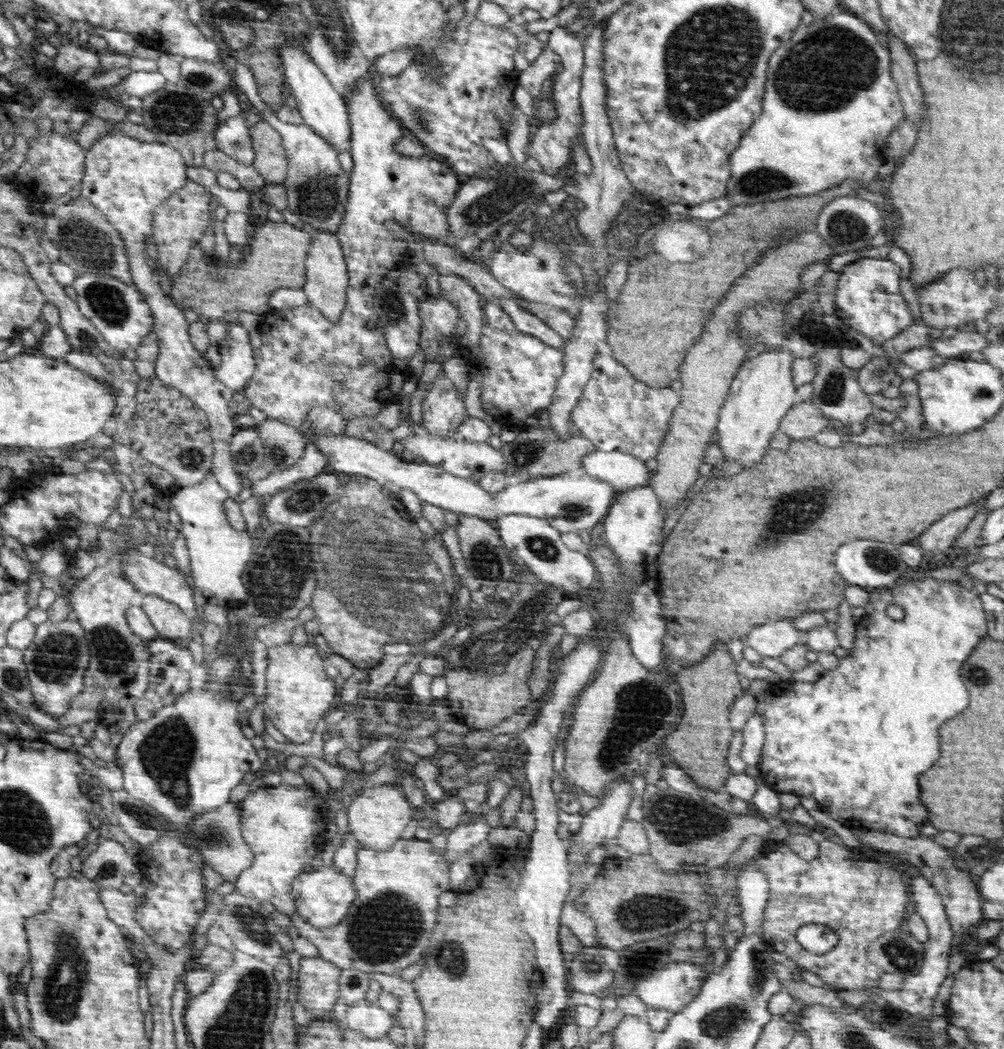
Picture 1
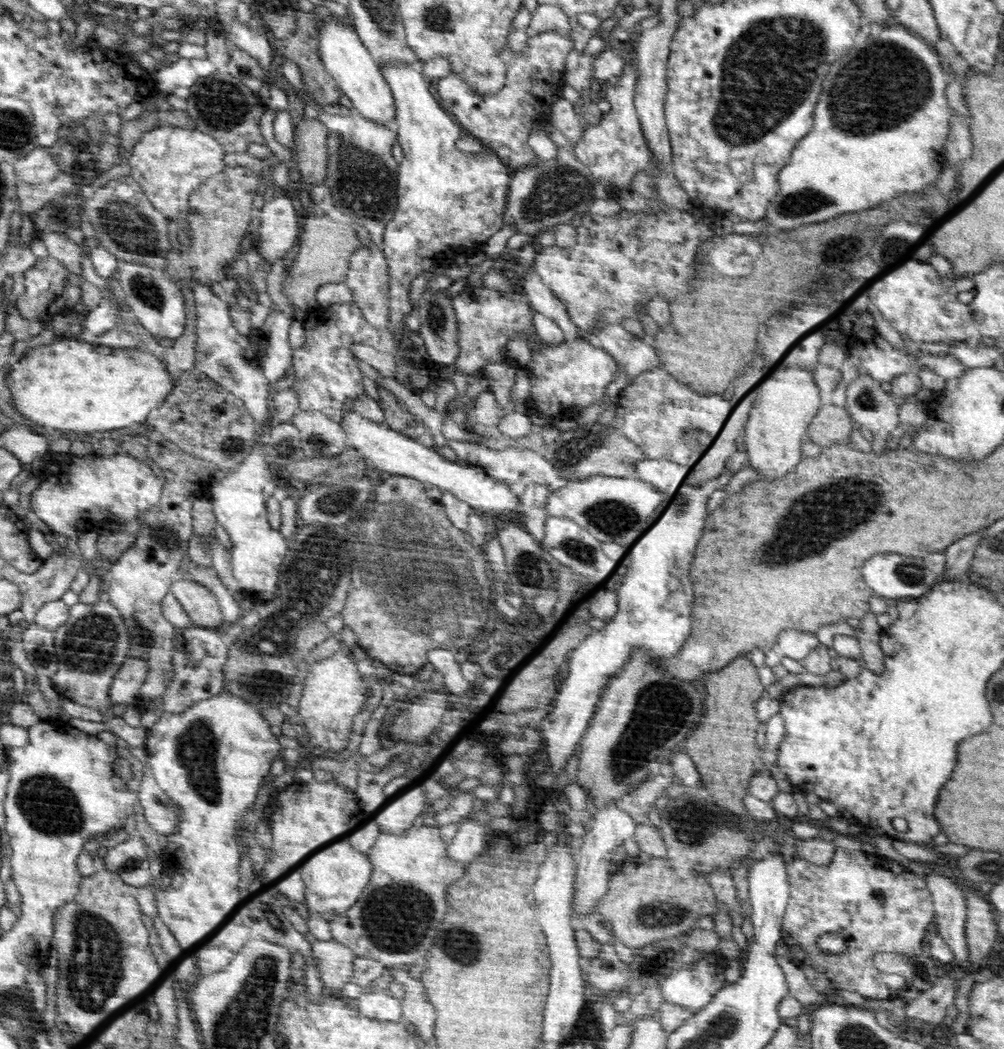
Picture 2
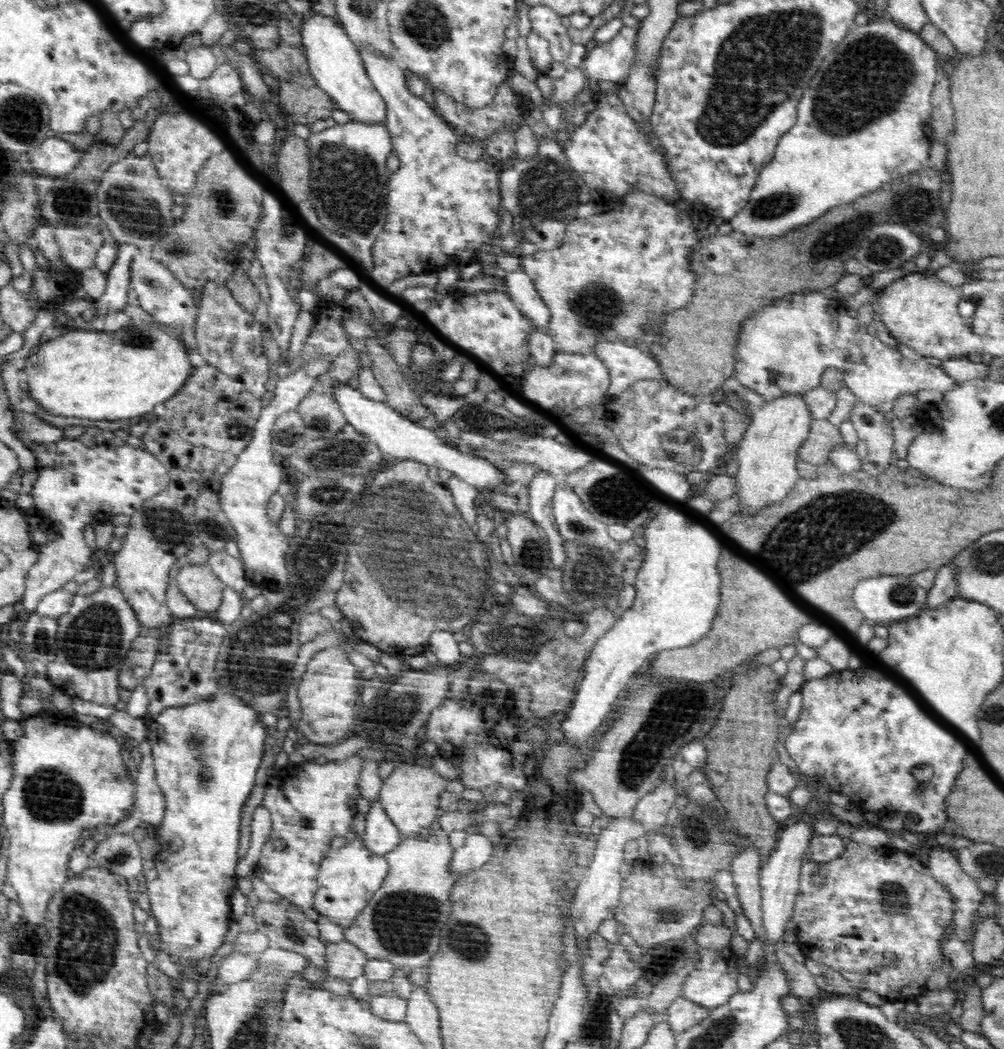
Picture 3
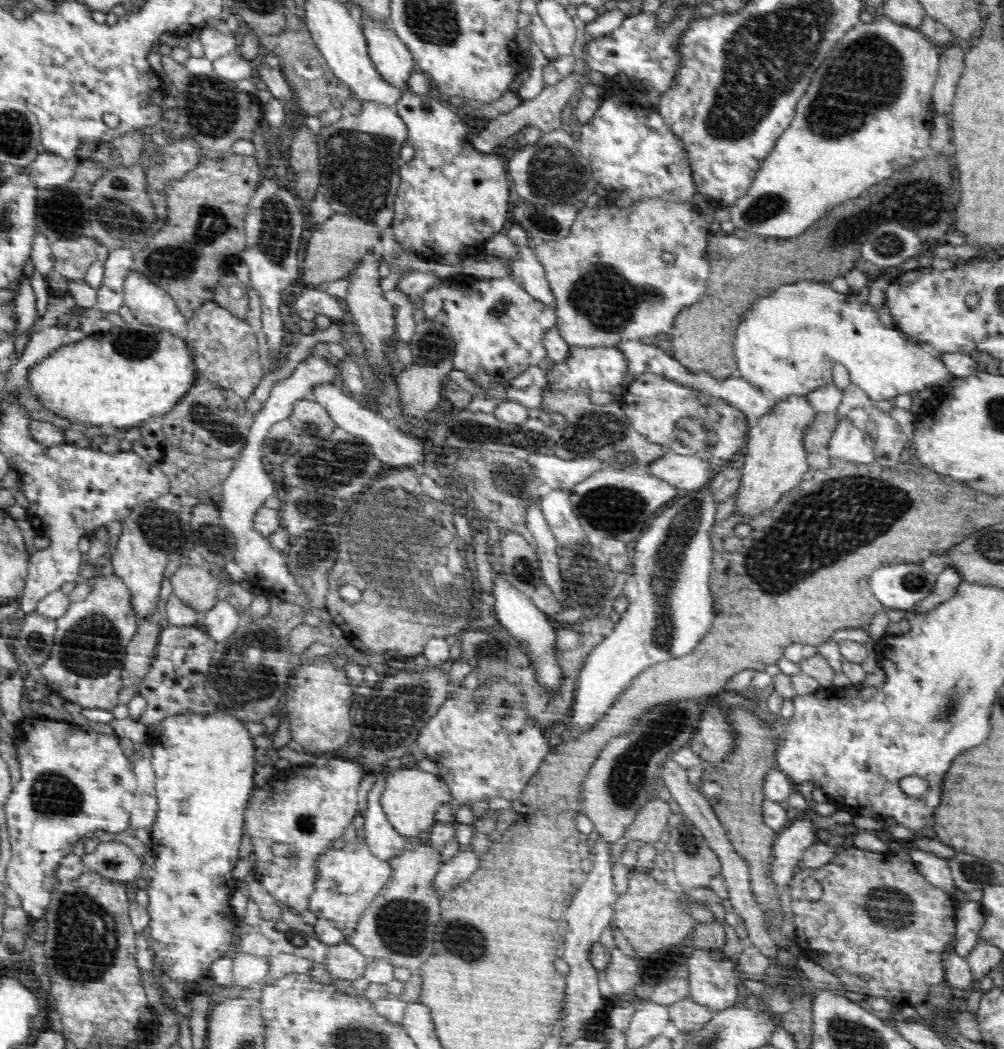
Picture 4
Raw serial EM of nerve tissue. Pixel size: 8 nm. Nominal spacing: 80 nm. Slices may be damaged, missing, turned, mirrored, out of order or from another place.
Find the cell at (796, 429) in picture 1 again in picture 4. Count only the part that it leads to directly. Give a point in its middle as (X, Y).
(817, 438)

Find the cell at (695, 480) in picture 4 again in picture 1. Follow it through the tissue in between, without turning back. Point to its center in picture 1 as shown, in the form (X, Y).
(625, 472)

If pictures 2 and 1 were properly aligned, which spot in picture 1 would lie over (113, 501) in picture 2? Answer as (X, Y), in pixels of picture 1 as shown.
(77, 515)

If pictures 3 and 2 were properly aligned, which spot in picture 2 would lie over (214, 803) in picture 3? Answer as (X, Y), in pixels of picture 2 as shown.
(218, 813)

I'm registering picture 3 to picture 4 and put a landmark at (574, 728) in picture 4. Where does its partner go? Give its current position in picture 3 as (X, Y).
(581, 720)

